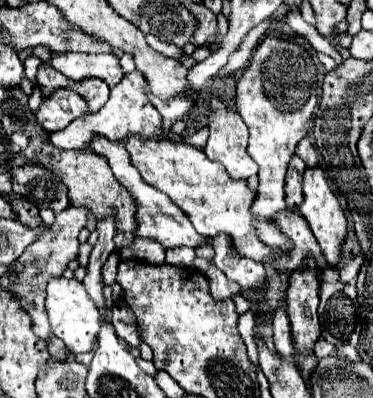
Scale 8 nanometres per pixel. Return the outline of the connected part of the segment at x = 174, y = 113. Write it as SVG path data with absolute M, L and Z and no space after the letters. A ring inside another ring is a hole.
M147 90L147 98L149 98L149 102L157 108L157 112L163 116L163 128L165 130L169 130L171 128L171 124L175 122L175 120L183 120L185 118L185 114L191 110L191 100L175 100L175 102L163 102L163 100L157 100L149 90Z

